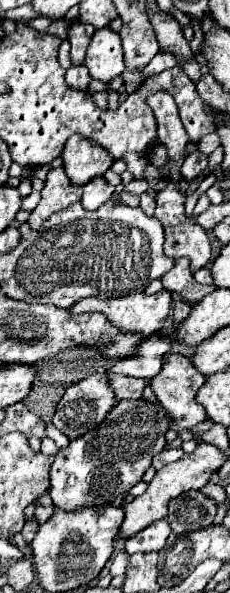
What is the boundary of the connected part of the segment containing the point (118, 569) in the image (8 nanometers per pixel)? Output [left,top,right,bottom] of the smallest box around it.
[110,551,128,577]

